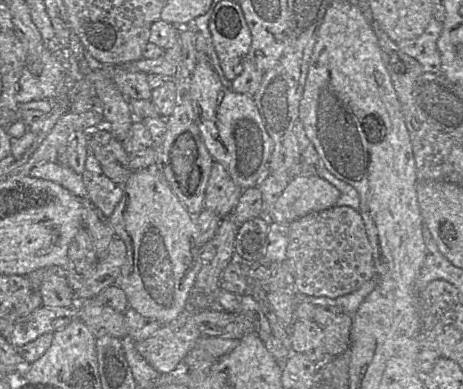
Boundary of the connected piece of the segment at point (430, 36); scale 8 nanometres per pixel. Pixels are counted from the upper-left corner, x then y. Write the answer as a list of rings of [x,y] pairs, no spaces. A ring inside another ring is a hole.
[[[432,19],[419,37],[398,42],[399,48],[405,54],[416,59],[421,64],[424,73],[440,71],[441,59],[437,49],[437,41],[442,28],[441,22]]]

